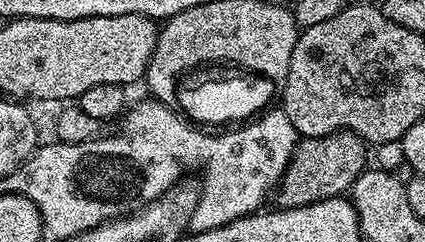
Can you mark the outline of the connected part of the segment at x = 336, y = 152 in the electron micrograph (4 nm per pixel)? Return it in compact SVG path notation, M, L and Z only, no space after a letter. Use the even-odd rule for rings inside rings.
M343 130L303 139L295 148L294 157L290 159L290 165L276 189L277 207L299 208L349 193L358 175L367 171L366 156L368 160L368 145L355 132Z

